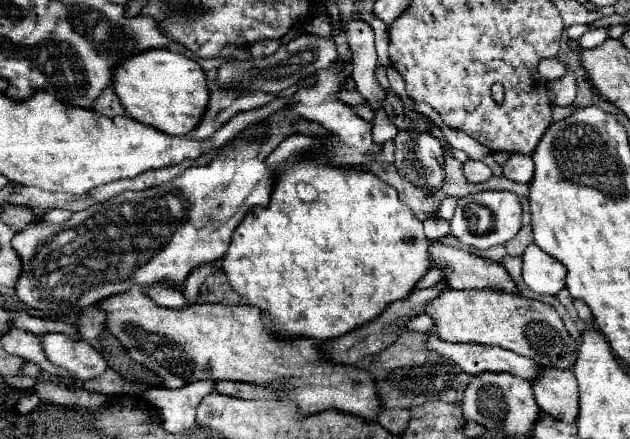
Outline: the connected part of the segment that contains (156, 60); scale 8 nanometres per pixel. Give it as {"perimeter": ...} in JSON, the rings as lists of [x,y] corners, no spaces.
{"perimeter":[[[147,49],[145,53],[129,55],[113,69],[111,87],[125,105],[129,117],[167,135],[187,135],[191,129],[195,129],[209,99],[205,73],[197,61],[169,49]]]}

